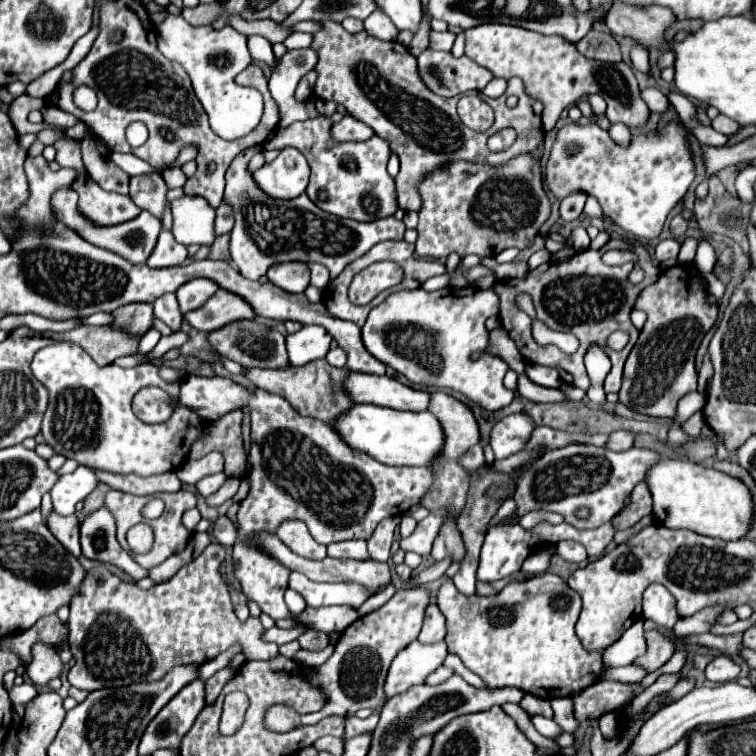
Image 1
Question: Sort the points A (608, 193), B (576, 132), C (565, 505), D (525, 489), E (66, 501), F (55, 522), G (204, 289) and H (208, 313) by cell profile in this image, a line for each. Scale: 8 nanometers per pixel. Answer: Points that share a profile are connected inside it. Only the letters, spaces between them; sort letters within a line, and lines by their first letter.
A B
C D
E
F
G
H

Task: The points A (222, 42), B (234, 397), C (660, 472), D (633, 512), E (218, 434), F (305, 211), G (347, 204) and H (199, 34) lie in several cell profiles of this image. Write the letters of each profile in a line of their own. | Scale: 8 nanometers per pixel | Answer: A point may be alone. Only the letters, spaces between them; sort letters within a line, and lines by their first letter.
A H
B
C
D
E
F
G

